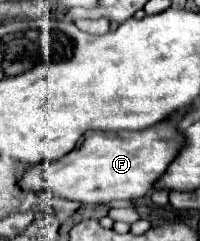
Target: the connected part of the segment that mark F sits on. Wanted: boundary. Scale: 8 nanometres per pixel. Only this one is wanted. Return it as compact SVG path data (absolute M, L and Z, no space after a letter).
M158 123L154 127L148 127L144 131L116 131L116 133L106 133L106 131L86 131L84 137L78 141L78 145L64 155L58 161L46 161L30 167L28 171L22 173L18 185L22 191L32 191L40 193L50 189L56 197L68 199L68 201L78 201L84 205L96 205L96 203L110 203L118 199L140 199L148 195L152 183L166 171L170 161L176 157L178 147L182 147L184 137L176 131L174 123Z

